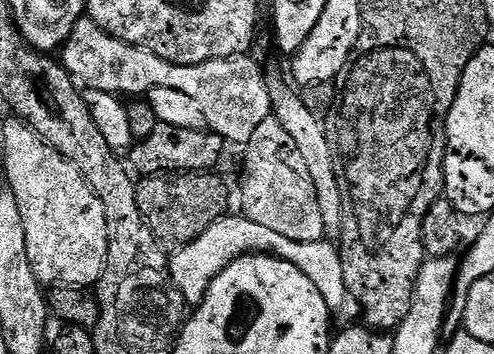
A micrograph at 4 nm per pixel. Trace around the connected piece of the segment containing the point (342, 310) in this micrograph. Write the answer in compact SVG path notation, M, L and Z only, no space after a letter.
M228 213L218 219L201 237L197 237L192 243L184 243L178 248L176 255L172 254L169 259L169 274L171 282L181 293L183 300L188 305L202 303L209 285L226 269L233 261L237 261L243 255L262 253L275 255L278 259L289 261L317 285L317 293L325 297L325 305L329 305L332 316L340 319L340 324L351 325L360 318L359 302L349 293L345 285L345 273L343 272L343 256L340 248L335 247L331 241L289 241L289 237L281 237L281 233L273 233L265 225L257 225L257 221L248 219L242 213Z

